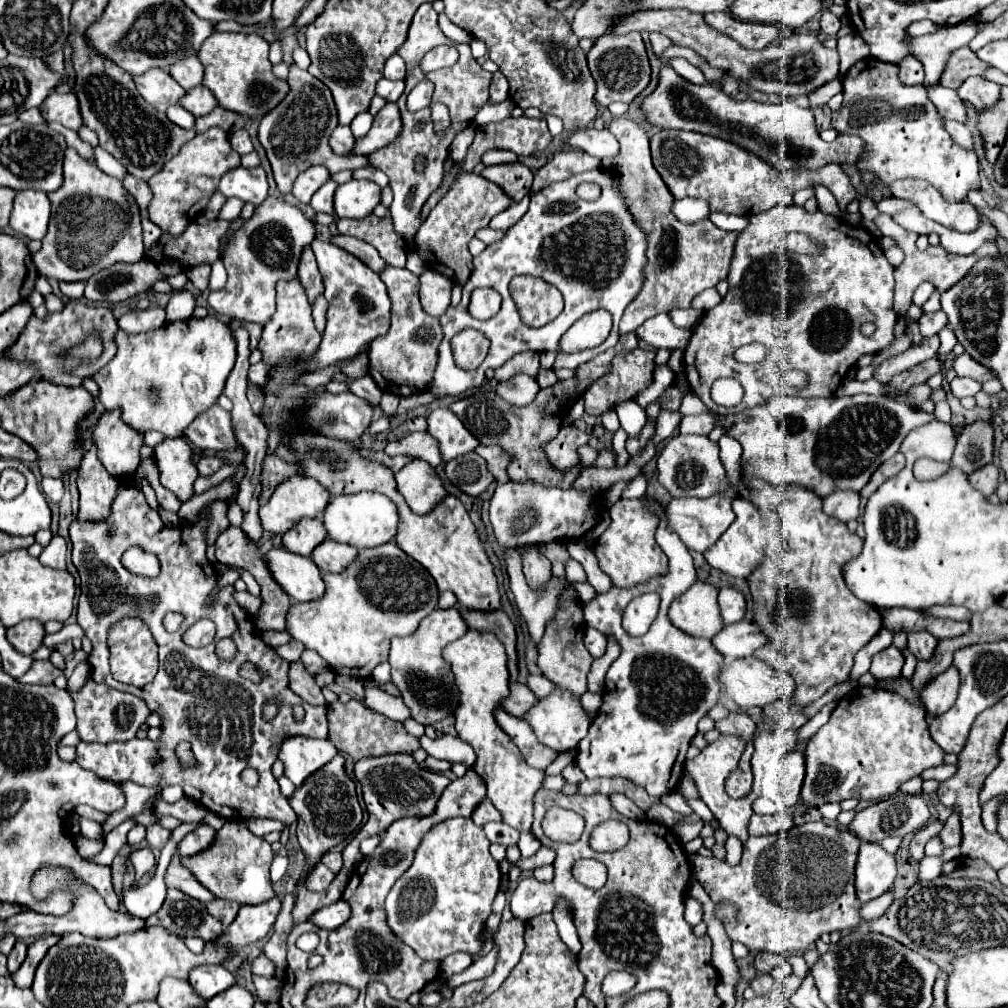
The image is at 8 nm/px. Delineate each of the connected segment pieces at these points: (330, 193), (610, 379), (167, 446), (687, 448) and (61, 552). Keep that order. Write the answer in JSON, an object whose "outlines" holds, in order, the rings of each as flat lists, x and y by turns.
{"outlines":[[[330,178,330,180,312,196,310,206,312,206,314,210,318,210,318,212,328,212,328,214,332,214,332,210,334,210,332,200,334,200,334,190,336,190,336,186,338,186,338,184]],[[634,350,630,354,620,354,612,360,612,370,610,374,602,376,600,380,596,380,586,392,584,392,584,400,586,400,586,412,592,416,600,416,602,412,614,408,614,404,624,402,624,400,632,400,636,398,646,386,650,386,652,382,652,372,654,372,654,350]],[[166,438,156,446,156,462,160,470,160,482,174,492,180,502,194,496,194,480,200,476,192,464,194,450,184,438]],[[678,434,670,438,658,456,658,482,668,490,672,498,684,498,684,496,708,498,724,490,728,484,726,484,724,466,718,456,718,444,712,444,708,436]],[[54,536,50,540,50,544,44,546,44,550,38,556,38,560,44,566,58,568,58,570,66,570,66,540,62,536]]]}

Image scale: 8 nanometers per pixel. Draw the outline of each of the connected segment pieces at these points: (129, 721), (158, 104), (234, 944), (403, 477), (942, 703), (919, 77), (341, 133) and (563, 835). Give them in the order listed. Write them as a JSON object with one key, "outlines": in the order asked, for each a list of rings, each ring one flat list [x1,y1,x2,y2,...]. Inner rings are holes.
{"outlines":[[[88,680,80,692,72,694,72,698,76,704,78,734,84,742,126,742,136,736,138,728,150,714,148,706,138,696,114,690,106,684,96,684,94,680]],[[152,68,142,76,134,76,134,82,142,98,156,110,168,110,168,106,178,104,178,100,186,94,186,90,160,68]],[[272,898,270,902,258,906,242,906,236,916,238,920,234,920,224,930,218,942,228,948,240,948,240,944,246,946,250,940,262,940,272,930,276,916,280,914,280,908,282,904,278,902,278,898]],[[412,460,406,464,396,474,396,484,398,492,416,514,428,514,428,510,434,510,434,506,448,496,436,470,422,460]],[[954,664,938,678,934,678,930,686,922,688,922,700,930,718,938,718,946,710,950,710,950,706,954,706,958,698,958,688,960,688,960,676]],[[908,56,900,62,900,82,906,86,916,86,922,84,924,80,924,66,918,58]],[[338,126,332,132,330,148,340,156,350,156,350,150,354,148,354,136,350,132,350,126]],[[554,806,546,812,542,830,554,842,576,842,584,832,584,818,572,810]]]}

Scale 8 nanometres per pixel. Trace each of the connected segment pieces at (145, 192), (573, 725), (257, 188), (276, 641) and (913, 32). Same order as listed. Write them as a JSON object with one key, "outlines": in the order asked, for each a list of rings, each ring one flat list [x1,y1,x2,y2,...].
{"outlines":[[[126,174,122,182,124,182,126,190,136,198,136,202,138,202,140,210,142,210,142,212,146,212,146,208,148,208,150,200,152,200,152,190,150,190,148,182,144,182,144,180,140,180,140,178,132,178,132,174]],[[558,688,550,696,538,700,538,704,524,716,524,720,534,728,536,736,542,744,546,744,558,752,574,750,578,746,578,742,588,734,588,726,590,726,590,718,586,718,586,714,582,712,580,700,574,698,564,688]],[[238,166,222,176,218,192,222,192,226,198,240,198,254,206,260,206,268,196,266,172,262,166,258,168]],[[268,630,262,634,262,640,268,646,282,646,286,642,290,642,290,634,288,632,276,632,276,630]],[[922,20,919,22,912,23,908,28,907,32,912,37,918,37,921,35,927,35,935,33,940,29,940,26,933,23,930,20]]]}

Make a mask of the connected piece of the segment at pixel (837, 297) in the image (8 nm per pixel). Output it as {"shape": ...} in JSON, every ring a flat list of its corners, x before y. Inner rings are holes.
{"shape":[[774,206,766,212,750,216,750,224,740,232,730,274,728,274,730,290,726,298,712,310,708,310,702,320,694,326,688,348,684,350,684,364,688,370,686,378,694,394,716,414,734,414,744,408,758,406,772,396,802,396,802,398,828,398,836,394,836,388,844,380,848,368,856,364,856,360,864,354,876,354,886,348,894,340,896,314,892,310,894,298,894,266,888,264,878,240,864,228,854,228,840,218,828,218,822,212,806,212,800,206],[788,232,804,232,812,240,822,242,824,250,816,256,810,254,794,254,786,248],[790,286,796,286,800,292,794,296,794,306,790,308],[866,320,874,320,878,330,872,338,860,334,860,324],[752,342,762,342,768,346,768,354,758,364,740,364,734,360,734,352],[790,368,802,368,810,376,810,384,804,390,788,388,782,382,782,374],[718,378,736,378,744,388,744,398,734,408,724,408,712,402,710,386]]}

